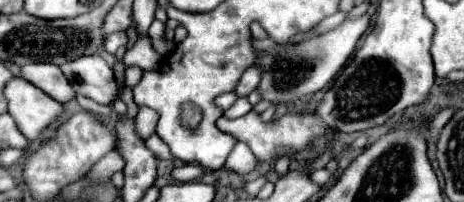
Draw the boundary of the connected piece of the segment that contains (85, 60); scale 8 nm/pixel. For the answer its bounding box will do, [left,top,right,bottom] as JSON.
[61,55,119,105]

